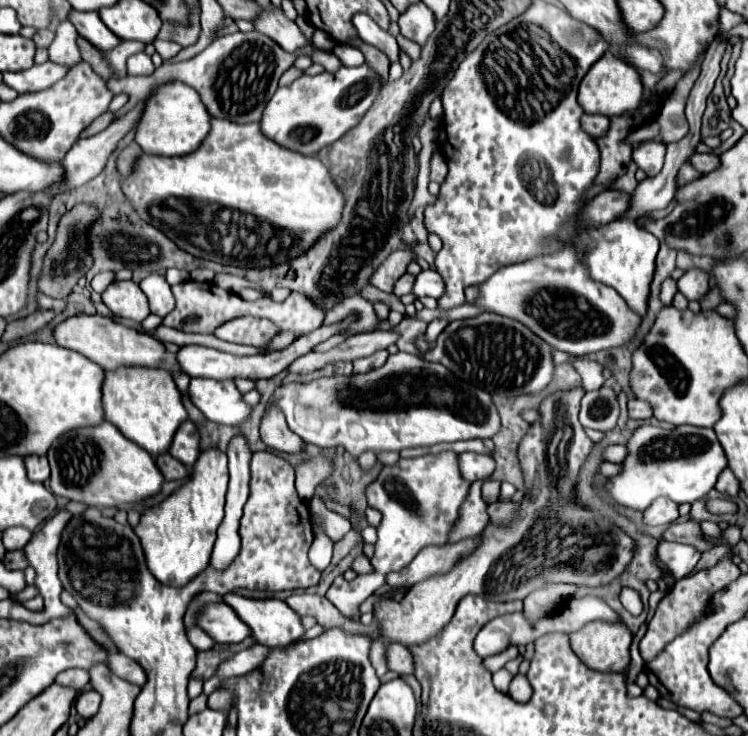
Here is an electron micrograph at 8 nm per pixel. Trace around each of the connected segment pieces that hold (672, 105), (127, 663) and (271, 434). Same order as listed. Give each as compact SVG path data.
M697 65L689 71L689 75L685 75L681 79L681 83L677 85L677 91L673 93L673 97L663 105L659 117L657 117L657 123L661 125L661 137L665 143L671 143L671 141L679 141L683 139L687 133L689 133L689 123L685 119L685 101L687 101L687 95L693 87L693 83L697 81L699 77L699 71Z
M119 651L117 653L111 653L109 659L107 659L107 665L111 669L111 673L115 673L117 677L129 681L129 683L135 683L139 687L145 685L147 677L145 677L145 671L141 669L141 665L137 665L133 659L129 659L127 655L121 655Z
M265 407L265 413L261 417L261 439L267 447L283 453L297 453L305 445L299 435L287 427L285 417L281 411L277 411L277 407Z

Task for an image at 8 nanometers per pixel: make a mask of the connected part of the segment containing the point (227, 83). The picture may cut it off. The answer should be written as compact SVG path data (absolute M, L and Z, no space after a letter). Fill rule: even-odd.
M237 31L233 35L223 35L215 39L207 49L203 49L199 55L195 55L189 61L175 63L175 65L165 63L157 67L149 77L109 79L107 83L109 83L109 91L113 91L115 95L119 93L129 95L129 103L123 107L123 111L129 111L135 107L135 103L143 101L147 93L153 89L153 85L169 79L179 79L201 95L201 101L211 117L221 117L237 123L261 121L261 113L267 105L267 99L273 97L277 89L277 81L283 75L283 71L289 69L298 57L310 57L316 48L315 45L306 46L295 53L287 53L281 47L277 47L273 39L261 35L259 31L249 31L249 33Z

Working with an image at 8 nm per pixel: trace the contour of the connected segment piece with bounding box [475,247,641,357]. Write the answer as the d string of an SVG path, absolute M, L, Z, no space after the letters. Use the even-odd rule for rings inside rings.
M573 247L569 249L501 267L479 285L481 295L475 305L521 321L551 347L575 357L631 343L641 325L641 317L627 307L615 289L593 281L589 271L585 271L585 263L581 263L581 255Z

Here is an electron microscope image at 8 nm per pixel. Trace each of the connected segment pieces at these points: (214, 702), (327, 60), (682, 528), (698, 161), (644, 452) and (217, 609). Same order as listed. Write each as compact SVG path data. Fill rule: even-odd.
M222 689L216 690L211 695L208 696L207 706L213 710L226 710L228 709L228 714L230 711L232 702L232 695L230 691Z
M315 51L311 59L313 59L313 63L323 65L323 67L325 67L325 71L329 71L329 73L335 73L335 71L337 71L337 67L341 67L341 61L339 61L339 59L337 59L337 55L333 55L333 53Z
M685 521L685 523L673 523L665 533L661 535L661 541L675 541L675 543L687 543L687 545L699 545L699 551L711 549L709 543L701 539L701 529L697 521Z
M693 153L693 155L689 157L689 163L691 163L691 167L695 167L699 173L709 173L709 171L717 169L719 157L717 157L717 155L711 155L711 153Z
M643 425L633 433L627 449L629 455L623 461L623 473L609 479L607 485L611 501L619 507L647 509L657 497L669 497L675 503L693 503L707 497L719 473L727 467L715 431L693 425L681 425L677 429Z
M209 603L197 615L197 625L215 643L241 643L251 635L249 627L225 603Z

